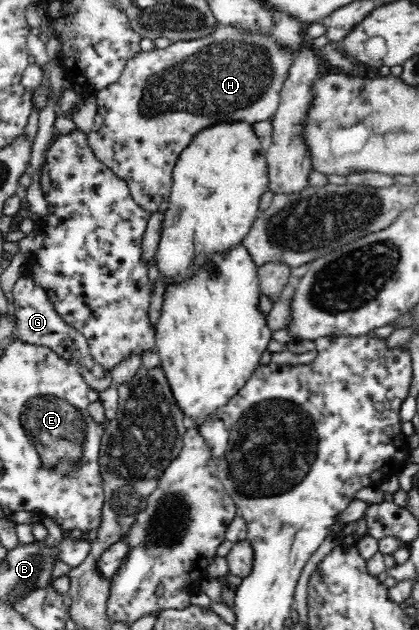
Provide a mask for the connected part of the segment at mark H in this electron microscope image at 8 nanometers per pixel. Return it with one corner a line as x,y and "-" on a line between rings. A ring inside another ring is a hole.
216,21
216,27
204,35
204,37
180,40
169,44
164,49
154,48
152,51
142,51
132,55
124,67
122,76
105,89
93,91
97,98
97,111
93,124
92,132
87,135
88,144
100,162
105,163
120,179
124,179
129,187
129,192
137,205
140,205
146,212
163,213
169,207
171,198
171,187
173,182
173,169
178,161
182,151
192,143
196,135
203,129
218,125
231,124
236,122
244,122
253,124
256,122
267,121
270,115
278,110
280,104
280,93
284,91
284,83
288,81
288,73
290,73
296,53
293,53
289,47
281,45
275,37
263,31
254,33
252,31
240,29
235,25
220,23

